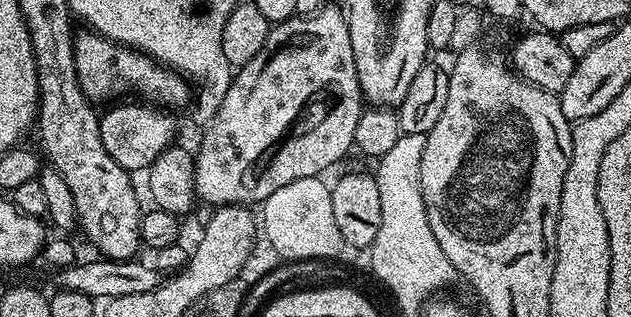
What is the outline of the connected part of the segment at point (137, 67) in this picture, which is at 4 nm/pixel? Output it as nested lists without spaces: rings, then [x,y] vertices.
[[[90,28],[80,29],[76,33],[75,63],[81,88],[85,96],[95,104],[126,99],[128,97],[126,94],[132,90],[133,93],[140,94],[135,96],[144,103],[176,112],[175,110],[181,109],[186,102],[188,105],[193,98],[192,87],[184,75],[178,74],[176,70],[168,70],[163,63],[156,62],[139,50],[133,50],[130,46],[120,46],[117,42],[102,38]]]

